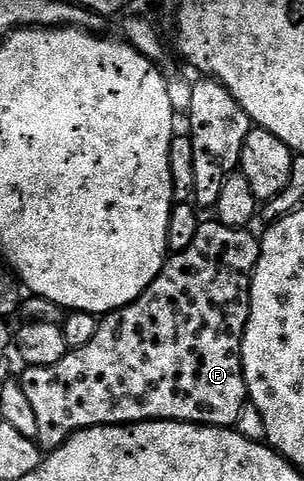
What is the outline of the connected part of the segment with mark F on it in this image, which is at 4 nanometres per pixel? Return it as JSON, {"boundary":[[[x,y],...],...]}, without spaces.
{"boundary":[[[218,219],[204,220],[200,224],[197,235],[193,239],[193,243],[189,243],[189,247],[185,247],[185,251],[180,253],[171,253],[167,260],[163,262],[163,270],[157,275],[157,279],[153,279],[153,283],[143,294],[133,303],[129,303],[124,309],[115,309],[111,313],[106,314],[100,320],[97,327],[97,335],[93,335],[93,339],[89,339],[89,343],[85,343],[85,347],[73,349],[67,352],[65,359],[61,359],[61,363],[53,363],[49,367],[37,367],[36,365],[24,368],[23,374],[17,377],[19,386],[25,391],[25,396],[29,398],[29,403],[33,407],[33,412],[37,418],[37,444],[40,450],[50,451],[61,447],[73,434],[79,433],[82,429],[92,429],[98,425],[136,425],[139,421],[184,421],[190,425],[217,425],[220,427],[235,427],[238,426],[239,416],[243,410],[243,406],[248,404],[247,384],[245,383],[245,375],[243,374],[243,336],[247,330],[247,320],[251,314],[251,277],[255,274],[255,264],[259,258],[259,241],[247,229],[234,229],[233,227],[225,227]]]}

